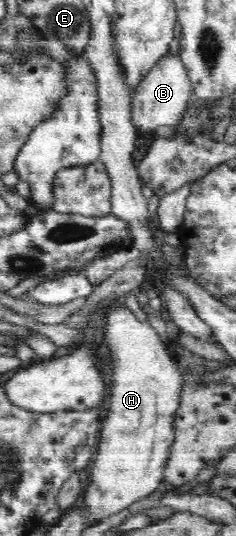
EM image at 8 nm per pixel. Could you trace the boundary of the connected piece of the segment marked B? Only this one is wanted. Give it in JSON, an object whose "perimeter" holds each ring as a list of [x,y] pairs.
{"perimeter":[[[163,55],[143,77],[132,93],[132,122],[137,129],[155,133],[159,127],[173,128],[191,105],[193,88],[189,75],[178,55]]]}

